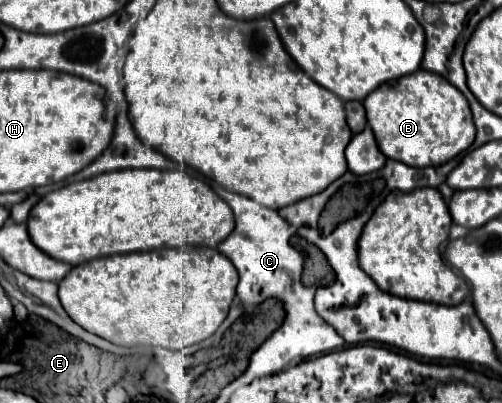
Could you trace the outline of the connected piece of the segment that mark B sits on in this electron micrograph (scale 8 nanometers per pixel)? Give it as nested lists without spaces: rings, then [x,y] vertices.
[[[418,69],[400,79],[382,83],[364,99],[364,107],[366,107],[368,127],[374,131],[380,151],[388,159],[396,159],[412,167],[442,165],[448,159],[462,153],[464,149],[468,149],[474,141],[474,123],[472,123],[472,113],[470,113],[466,97],[452,83],[442,79],[442,75],[436,75],[432,71]]]

